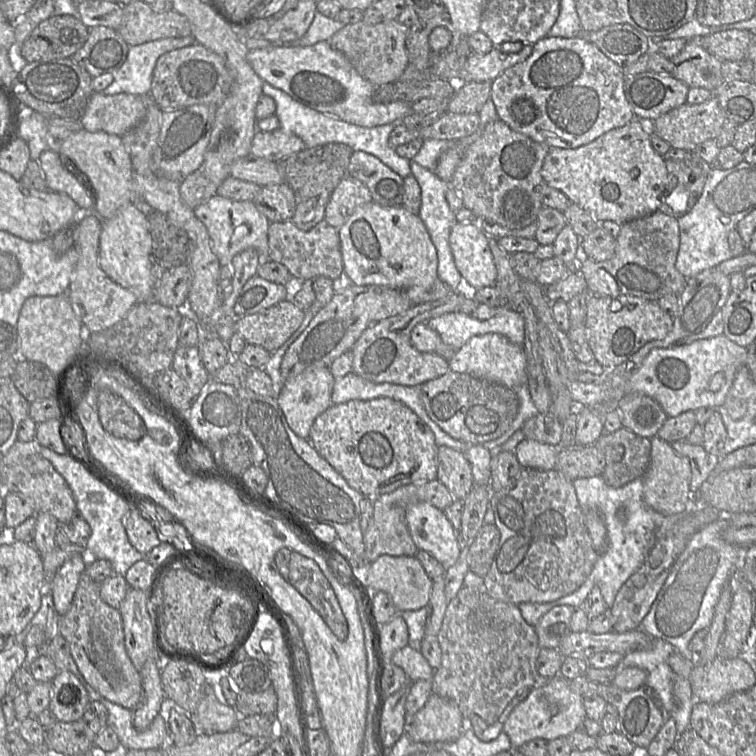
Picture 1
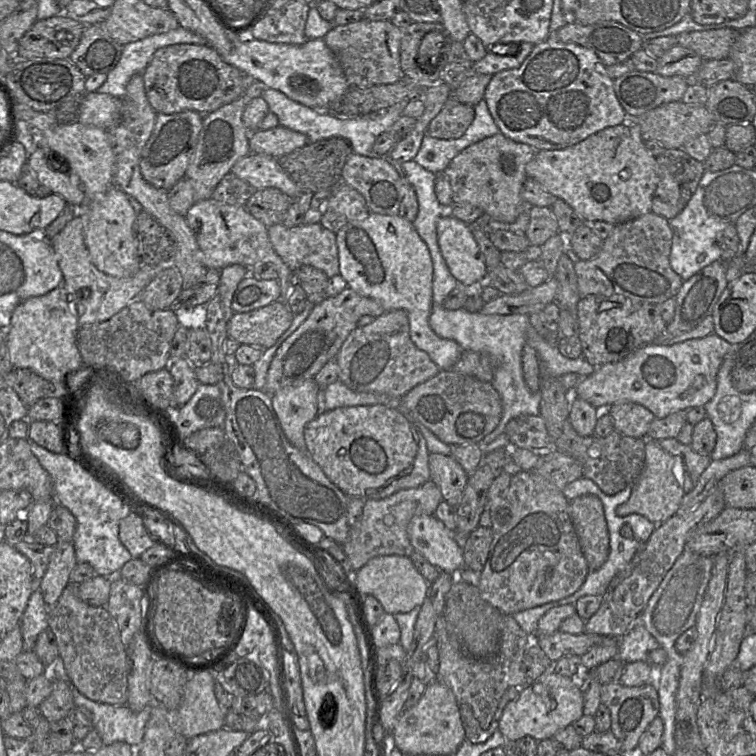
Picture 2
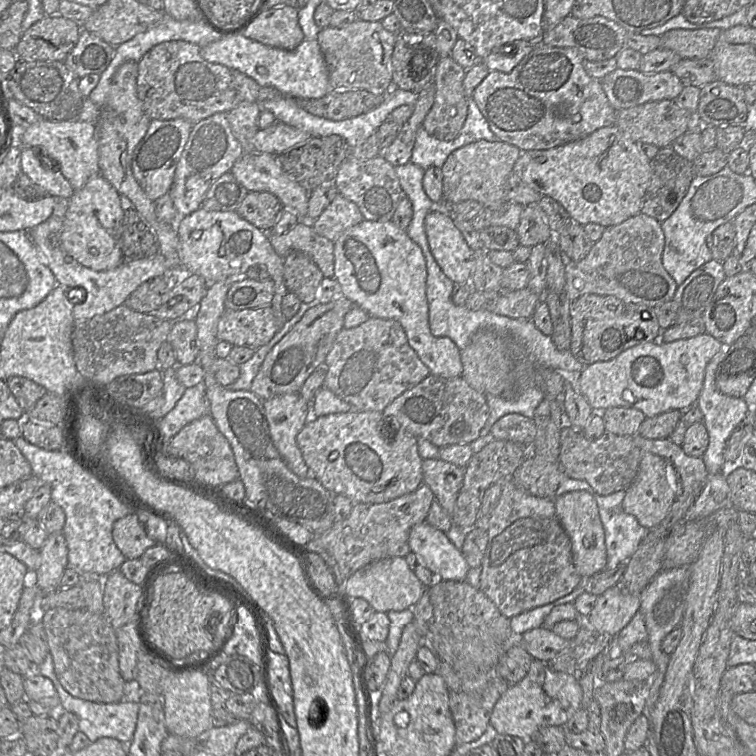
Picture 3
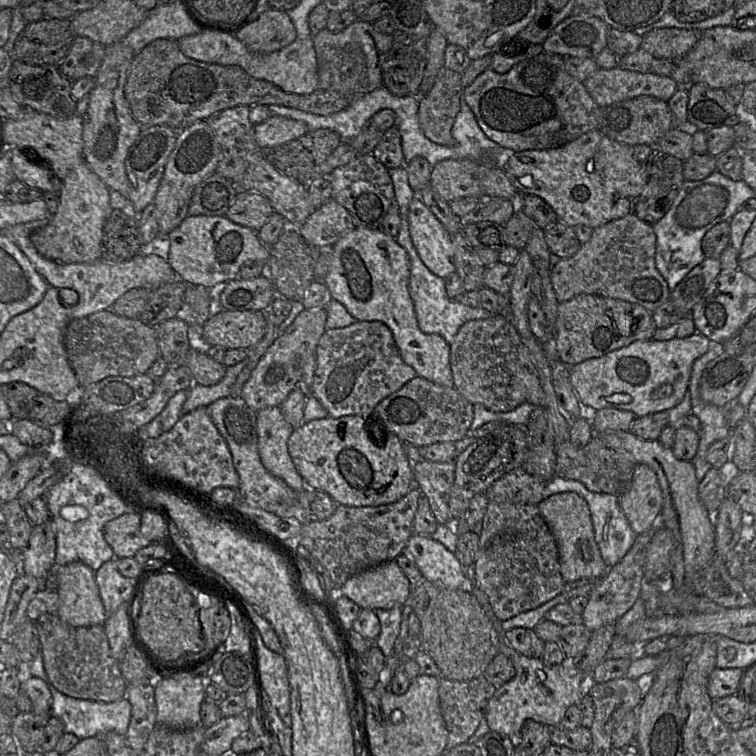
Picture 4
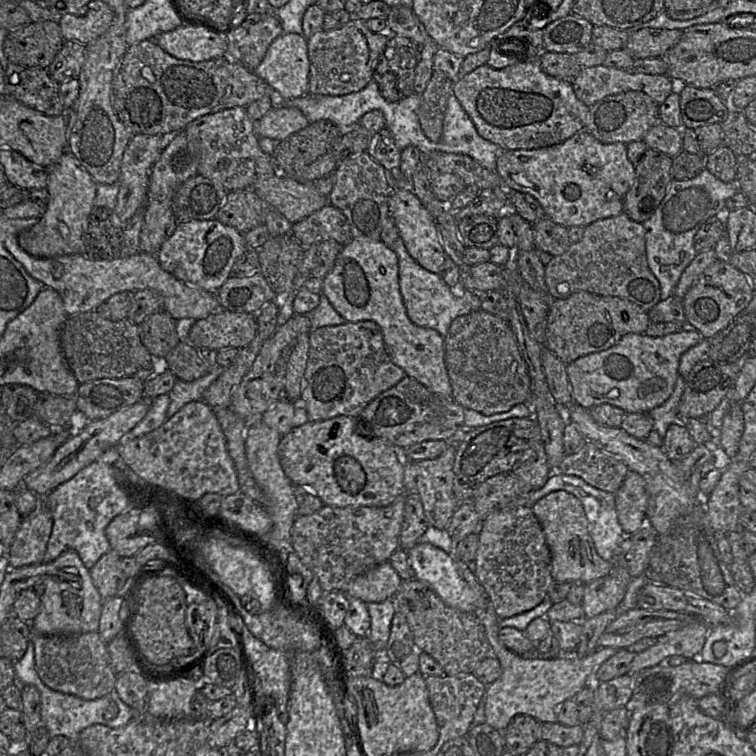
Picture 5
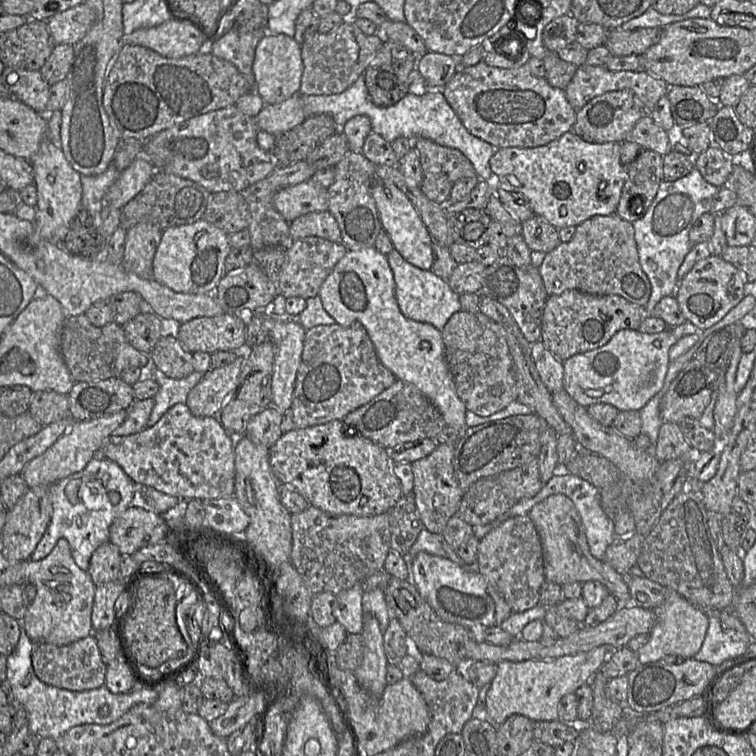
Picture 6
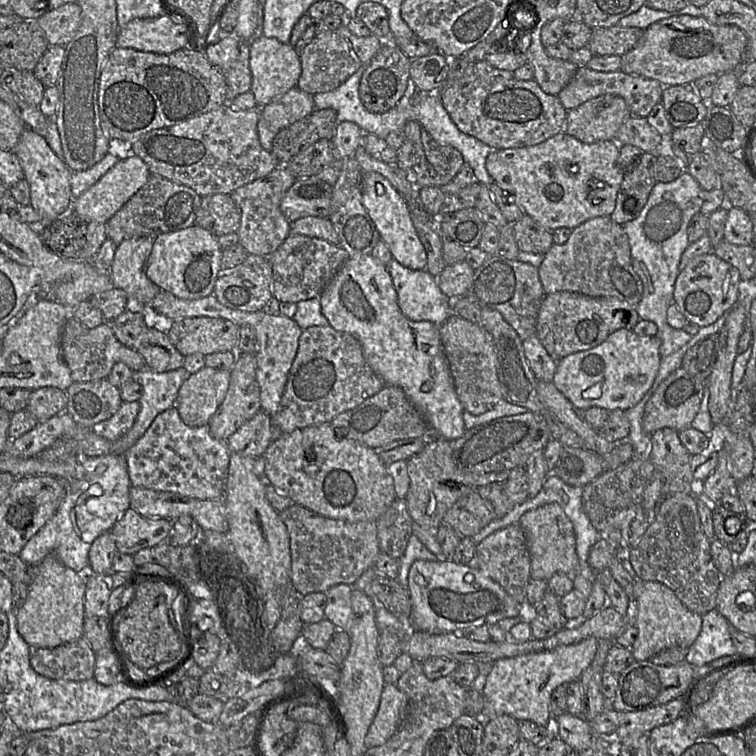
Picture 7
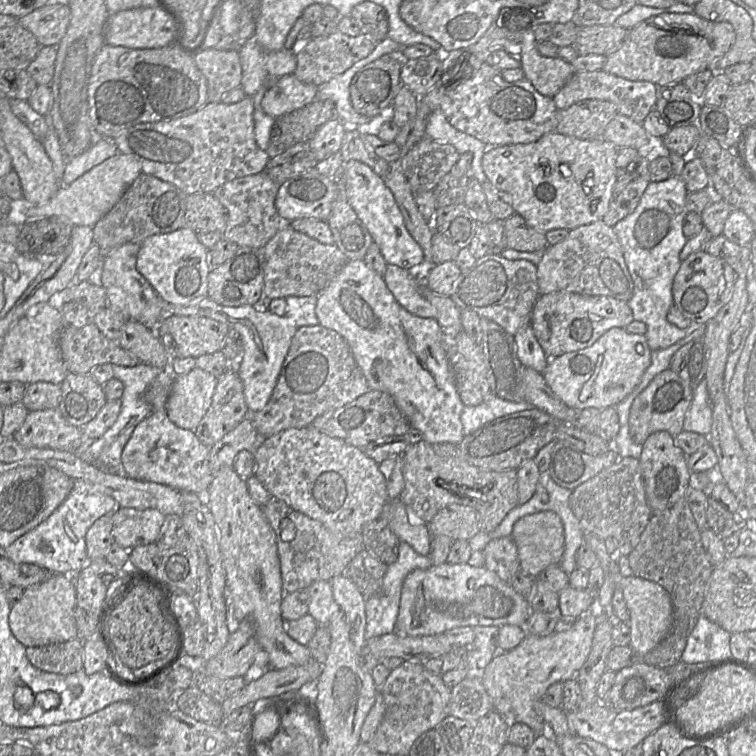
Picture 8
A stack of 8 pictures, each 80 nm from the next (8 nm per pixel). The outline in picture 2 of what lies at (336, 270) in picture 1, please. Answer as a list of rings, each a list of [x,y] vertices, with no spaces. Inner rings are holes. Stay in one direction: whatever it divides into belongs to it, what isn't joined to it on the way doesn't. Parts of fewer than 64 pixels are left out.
[[[278,223],[268,227],[268,236],[274,250],[291,271],[309,265],[322,270],[329,278],[340,274],[336,233],[326,229],[321,223],[302,224],[292,228]]]

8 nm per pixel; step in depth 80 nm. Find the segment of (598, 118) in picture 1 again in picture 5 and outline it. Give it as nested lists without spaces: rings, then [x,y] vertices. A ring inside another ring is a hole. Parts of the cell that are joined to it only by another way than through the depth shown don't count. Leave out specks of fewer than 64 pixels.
[[[538,59],[520,61],[502,69],[482,65],[472,72],[458,76],[453,94],[475,125],[478,134],[497,144],[501,150],[536,149],[559,144],[585,130],[589,107],[575,95],[572,82],[546,74]]]

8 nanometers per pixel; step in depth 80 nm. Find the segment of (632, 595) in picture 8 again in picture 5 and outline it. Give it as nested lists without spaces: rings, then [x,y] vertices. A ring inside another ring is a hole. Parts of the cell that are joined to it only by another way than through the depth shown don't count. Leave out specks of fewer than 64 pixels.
[[[697,618],[678,630],[659,636],[655,645],[635,654],[628,675],[658,665],[672,656],[683,656],[692,660],[702,651],[708,631],[708,624]]]

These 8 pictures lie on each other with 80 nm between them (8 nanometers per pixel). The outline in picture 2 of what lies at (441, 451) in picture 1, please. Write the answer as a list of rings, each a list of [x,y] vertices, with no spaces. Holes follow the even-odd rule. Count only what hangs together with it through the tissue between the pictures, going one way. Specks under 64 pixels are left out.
[[[430,453],[428,462],[430,480],[440,489],[443,501],[457,508],[469,474],[451,455]]]

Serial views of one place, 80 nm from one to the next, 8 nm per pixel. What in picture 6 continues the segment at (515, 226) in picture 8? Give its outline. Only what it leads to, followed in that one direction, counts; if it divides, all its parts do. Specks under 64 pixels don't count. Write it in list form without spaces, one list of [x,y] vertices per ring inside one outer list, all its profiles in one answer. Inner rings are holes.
[[[536,215],[522,221],[520,234],[533,251],[548,253],[561,243],[559,229]]]

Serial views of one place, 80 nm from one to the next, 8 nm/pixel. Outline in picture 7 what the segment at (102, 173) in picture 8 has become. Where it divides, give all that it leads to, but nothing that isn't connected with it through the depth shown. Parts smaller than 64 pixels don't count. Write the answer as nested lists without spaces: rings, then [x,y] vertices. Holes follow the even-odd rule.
[[[130,154],[118,160],[94,185],[75,198],[71,210],[86,221],[106,223],[147,182],[150,175],[145,162]]]

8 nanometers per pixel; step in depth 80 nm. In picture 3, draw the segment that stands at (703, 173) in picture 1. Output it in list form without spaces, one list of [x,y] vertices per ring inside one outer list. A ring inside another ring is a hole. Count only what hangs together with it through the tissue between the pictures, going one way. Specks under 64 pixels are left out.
[[[663,147],[659,148],[656,156],[650,160],[650,165],[651,180],[644,196],[641,213],[663,222],[672,215],[685,197],[695,177],[693,164],[678,155],[671,147]]]

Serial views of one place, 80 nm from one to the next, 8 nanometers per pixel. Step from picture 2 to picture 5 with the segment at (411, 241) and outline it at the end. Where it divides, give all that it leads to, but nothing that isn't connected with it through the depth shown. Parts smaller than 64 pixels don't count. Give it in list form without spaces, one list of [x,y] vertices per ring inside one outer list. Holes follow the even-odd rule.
[[[353,238],[347,243],[326,275],[322,294],[347,321],[374,321],[381,328],[391,361],[431,392],[452,397],[445,365],[444,337],[438,331],[414,324],[407,315],[399,285],[399,260],[394,250],[381,240]]]

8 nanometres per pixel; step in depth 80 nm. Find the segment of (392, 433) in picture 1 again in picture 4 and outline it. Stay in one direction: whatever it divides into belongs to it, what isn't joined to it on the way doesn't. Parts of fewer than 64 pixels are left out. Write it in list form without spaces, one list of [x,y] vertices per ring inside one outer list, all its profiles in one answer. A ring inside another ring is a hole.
[[[345,415],[303,421],[295,427],[287,446],[292,461],[307,487],[323,491],[337,503],[346,506],[379,506],[393,503],[415,487],[413,461],[407,445],[395,434],[388,434],[379,422],[377,428],[383,436],[370,436],[366,424],[366,418],[361,415]]]

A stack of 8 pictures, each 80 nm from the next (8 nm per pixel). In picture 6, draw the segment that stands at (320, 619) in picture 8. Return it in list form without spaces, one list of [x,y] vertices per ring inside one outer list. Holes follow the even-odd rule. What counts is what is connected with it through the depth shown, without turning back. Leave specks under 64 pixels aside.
[[[354,586],[336,594],[337,601],[333,605],[332,613],[347,634],[360,634],[362,631],[364,614],[362,594],[360,586]]]

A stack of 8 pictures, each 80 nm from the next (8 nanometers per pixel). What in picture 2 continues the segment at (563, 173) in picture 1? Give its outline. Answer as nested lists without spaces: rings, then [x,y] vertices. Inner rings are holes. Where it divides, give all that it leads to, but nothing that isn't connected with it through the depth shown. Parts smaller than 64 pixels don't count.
[[[629,118],[567,148],[536,151],[526,165],[526,173],[566,201],[585,222],[605,221],[613,225],[651,212],[659,182],[656,157],[646,149],[636,120]]]

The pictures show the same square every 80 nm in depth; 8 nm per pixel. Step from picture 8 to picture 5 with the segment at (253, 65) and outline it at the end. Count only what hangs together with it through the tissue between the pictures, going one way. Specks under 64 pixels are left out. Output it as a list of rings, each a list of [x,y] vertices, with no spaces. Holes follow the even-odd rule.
[[[283,33],[270,44],[253,72],[284,99],[294,99],[309,93],[309,71],[307,38]]]

